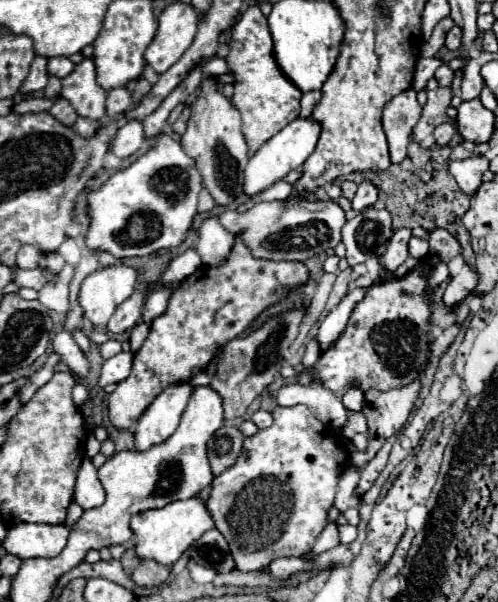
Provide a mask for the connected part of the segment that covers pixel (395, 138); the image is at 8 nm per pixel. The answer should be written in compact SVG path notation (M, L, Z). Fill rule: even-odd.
M414 87L406 89L404 93L390 99L384 107L382 125L384 133L388 137L390 145L390 157L392 163L400 163L406 157L406 149L410 143L410 135L414 125L418 123L418 117L422 113L422 105L416 99Z

